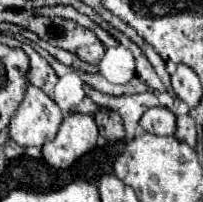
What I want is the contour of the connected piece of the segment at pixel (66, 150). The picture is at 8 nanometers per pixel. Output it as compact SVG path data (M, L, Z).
M70 113L64 117L58 135L42 147L43 160L54 169L66 169L84 153L96 147L98 127L92 115Z

